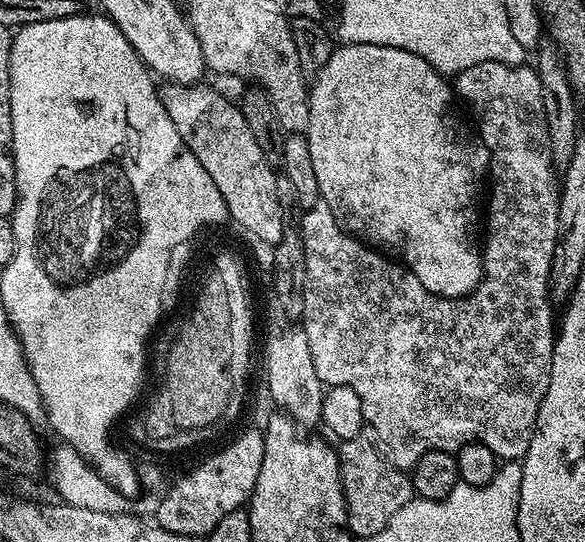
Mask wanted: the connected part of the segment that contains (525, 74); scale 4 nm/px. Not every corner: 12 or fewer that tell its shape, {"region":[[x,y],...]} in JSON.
{"region":[[534,66],[453,91],[499,163],[483,278],[434,295],[304,210],[301,326],[396,467],[522,460],[560,180]]}

